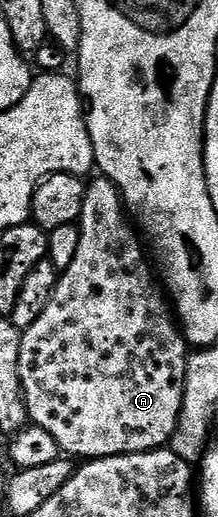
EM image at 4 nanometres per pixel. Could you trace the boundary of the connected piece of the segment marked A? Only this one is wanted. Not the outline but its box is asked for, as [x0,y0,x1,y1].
[20,177,190,461]

